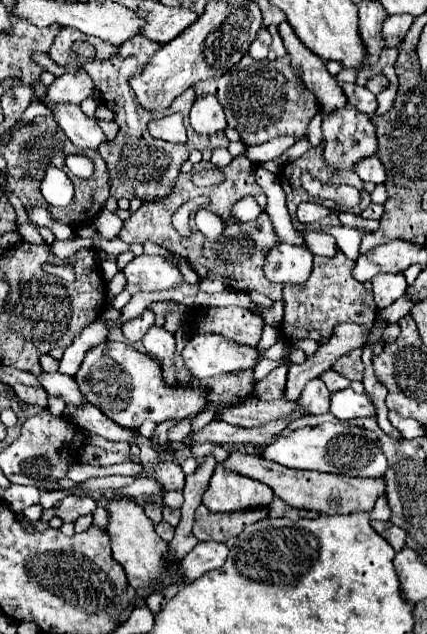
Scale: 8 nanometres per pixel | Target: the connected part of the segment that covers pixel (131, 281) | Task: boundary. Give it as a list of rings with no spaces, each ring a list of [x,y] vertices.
[[[139,255],[125,267],[127,289],[137,291],[165,291],[177,283],[183,283],[181,273],[173,263],[163,257]]]

